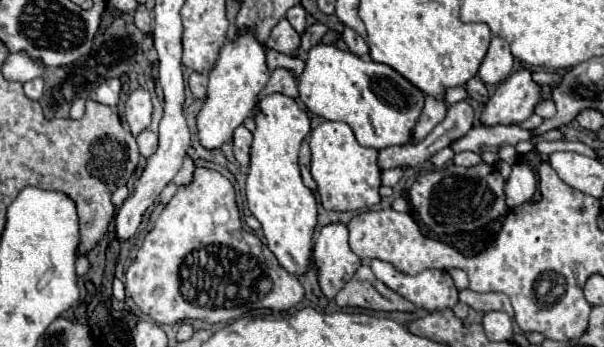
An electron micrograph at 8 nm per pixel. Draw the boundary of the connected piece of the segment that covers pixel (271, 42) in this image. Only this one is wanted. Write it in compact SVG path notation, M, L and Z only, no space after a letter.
M280 19L276 29L272 29L272 33L270 33L266 47L276 49L284 55L292 55L294 49L300 47L300 35L292 29L292 25L286 19Z

